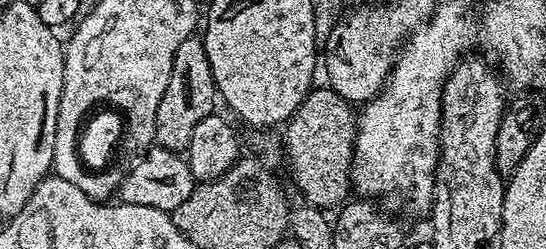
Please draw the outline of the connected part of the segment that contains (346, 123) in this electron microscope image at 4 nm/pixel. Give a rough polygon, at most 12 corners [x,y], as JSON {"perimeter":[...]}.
{"perimeter":[[316,86],[283,129],[303,199],[349,199],[356,118]]}

